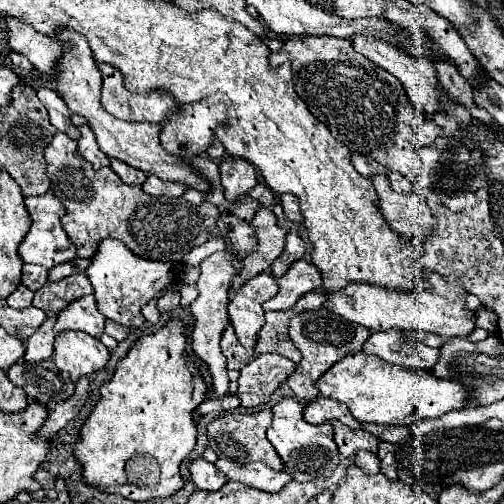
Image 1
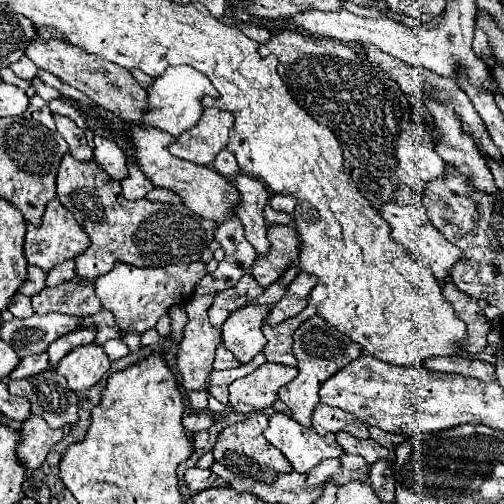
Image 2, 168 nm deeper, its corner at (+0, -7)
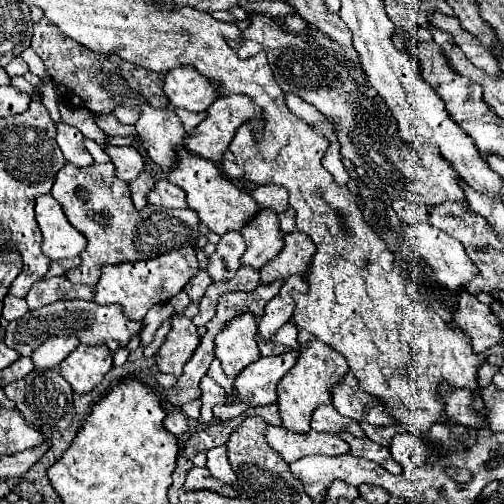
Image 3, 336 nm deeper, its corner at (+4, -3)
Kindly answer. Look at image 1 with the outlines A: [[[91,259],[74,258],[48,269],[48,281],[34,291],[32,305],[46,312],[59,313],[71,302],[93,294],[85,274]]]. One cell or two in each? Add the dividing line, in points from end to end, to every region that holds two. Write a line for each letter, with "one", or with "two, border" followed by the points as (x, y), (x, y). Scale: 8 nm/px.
A: two, border (84, 272), (77, 271), (55, 281), (48, 281)

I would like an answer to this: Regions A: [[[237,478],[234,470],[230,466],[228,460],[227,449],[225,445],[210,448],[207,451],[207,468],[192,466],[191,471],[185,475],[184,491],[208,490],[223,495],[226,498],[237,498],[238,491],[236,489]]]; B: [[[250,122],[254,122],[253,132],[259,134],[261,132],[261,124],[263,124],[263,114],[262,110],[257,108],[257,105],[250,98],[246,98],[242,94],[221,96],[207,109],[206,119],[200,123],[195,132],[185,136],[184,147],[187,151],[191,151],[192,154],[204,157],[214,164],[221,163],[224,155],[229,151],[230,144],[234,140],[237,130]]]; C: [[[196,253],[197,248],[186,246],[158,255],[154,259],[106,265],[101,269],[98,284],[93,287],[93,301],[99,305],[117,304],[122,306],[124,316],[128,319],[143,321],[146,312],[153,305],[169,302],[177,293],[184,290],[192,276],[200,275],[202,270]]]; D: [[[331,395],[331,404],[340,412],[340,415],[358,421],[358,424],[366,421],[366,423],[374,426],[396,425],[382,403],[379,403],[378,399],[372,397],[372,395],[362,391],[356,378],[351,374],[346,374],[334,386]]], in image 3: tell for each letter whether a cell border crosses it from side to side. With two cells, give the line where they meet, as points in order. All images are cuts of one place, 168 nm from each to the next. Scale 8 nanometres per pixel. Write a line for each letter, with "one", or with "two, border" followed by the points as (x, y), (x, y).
A: two, border (207, 467), (216, 478), (235, 487)
B: one
C: one
D: one

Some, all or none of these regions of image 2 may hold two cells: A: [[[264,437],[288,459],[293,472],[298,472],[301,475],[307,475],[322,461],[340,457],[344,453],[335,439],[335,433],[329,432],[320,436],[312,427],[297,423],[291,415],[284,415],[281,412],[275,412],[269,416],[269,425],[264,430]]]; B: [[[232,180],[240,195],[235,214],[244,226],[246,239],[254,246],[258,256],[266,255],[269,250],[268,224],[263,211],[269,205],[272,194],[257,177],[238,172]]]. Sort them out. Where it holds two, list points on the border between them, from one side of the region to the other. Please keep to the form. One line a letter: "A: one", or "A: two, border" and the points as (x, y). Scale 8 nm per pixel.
A: one
B: one

